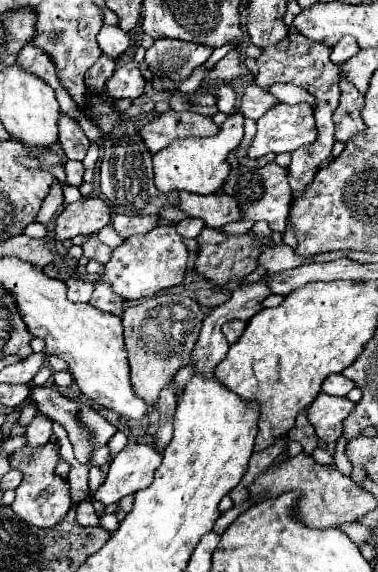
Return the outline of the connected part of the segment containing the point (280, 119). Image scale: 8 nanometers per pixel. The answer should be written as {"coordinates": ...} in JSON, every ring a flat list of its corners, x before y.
{"coordinates":[[278,104,258,120,258,134,248,156,260,158,268,152,294,152,296,148,314,142,314,138,314,110,308,104]]}

